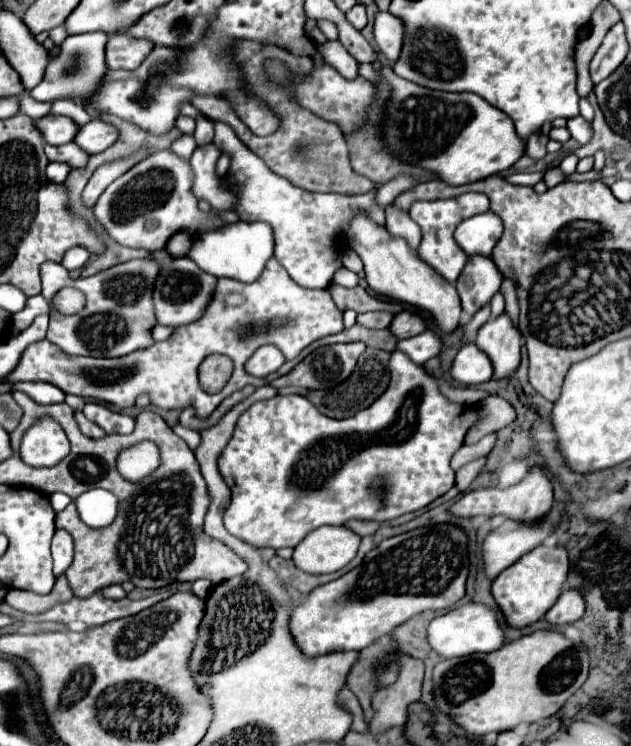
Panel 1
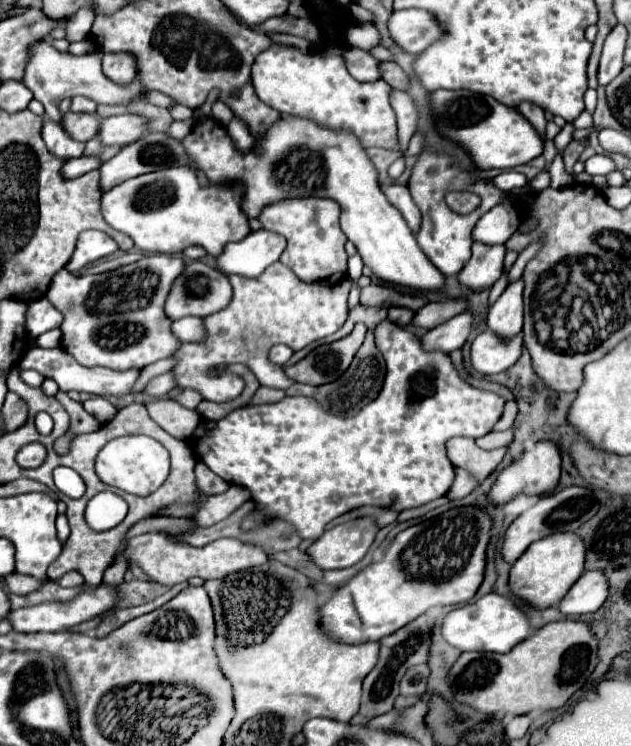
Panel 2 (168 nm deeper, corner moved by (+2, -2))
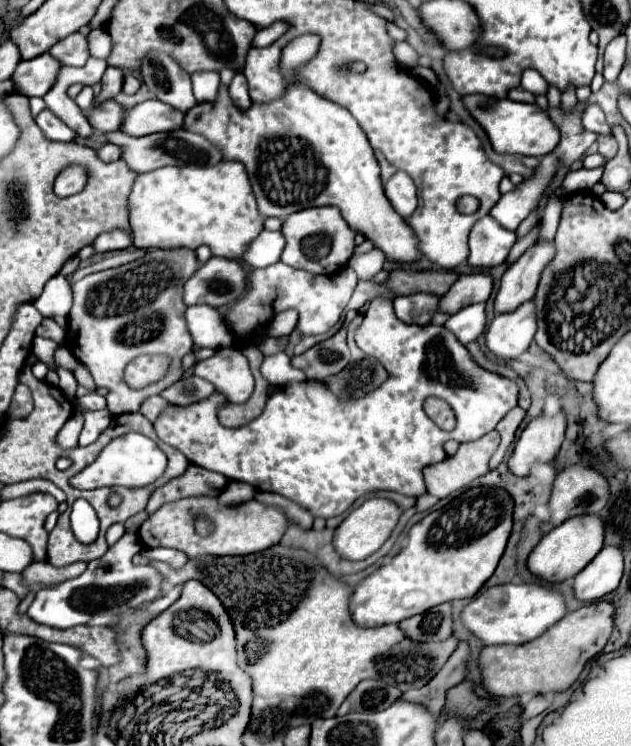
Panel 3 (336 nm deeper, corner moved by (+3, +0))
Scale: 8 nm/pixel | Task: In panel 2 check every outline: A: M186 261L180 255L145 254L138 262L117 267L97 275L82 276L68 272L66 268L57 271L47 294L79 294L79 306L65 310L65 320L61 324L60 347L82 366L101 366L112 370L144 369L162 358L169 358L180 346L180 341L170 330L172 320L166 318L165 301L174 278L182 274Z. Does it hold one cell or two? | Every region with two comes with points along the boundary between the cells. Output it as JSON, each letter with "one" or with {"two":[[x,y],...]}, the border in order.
{"A":"one"}

